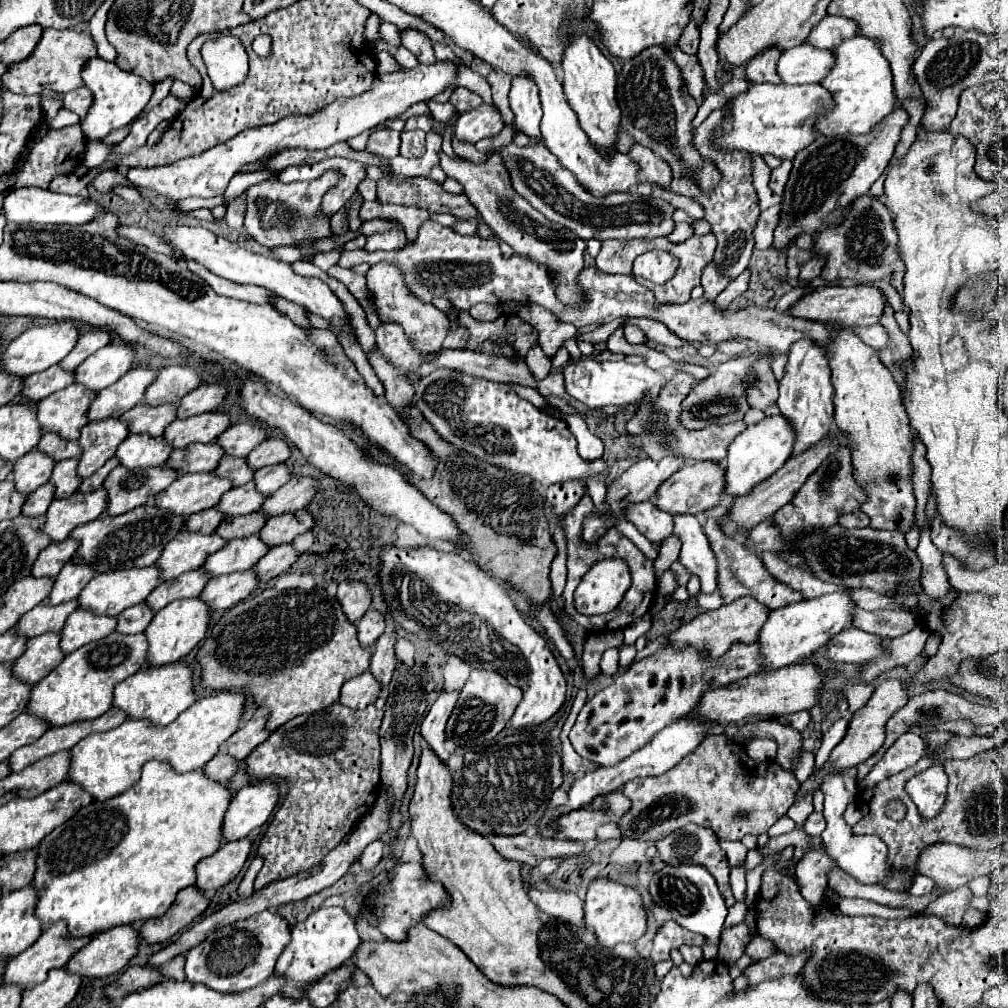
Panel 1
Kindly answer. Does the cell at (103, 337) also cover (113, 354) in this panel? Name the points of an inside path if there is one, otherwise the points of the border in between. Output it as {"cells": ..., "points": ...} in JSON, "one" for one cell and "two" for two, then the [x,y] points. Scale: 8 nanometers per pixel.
{"cells":"two","points":[[74,371],[97,350],[112,343]]}

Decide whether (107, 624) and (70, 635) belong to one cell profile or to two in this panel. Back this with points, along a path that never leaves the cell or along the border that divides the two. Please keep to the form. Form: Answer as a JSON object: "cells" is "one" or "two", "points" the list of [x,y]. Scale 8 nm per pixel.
{"cells":"one","points":[[103,629],[78,633]]}

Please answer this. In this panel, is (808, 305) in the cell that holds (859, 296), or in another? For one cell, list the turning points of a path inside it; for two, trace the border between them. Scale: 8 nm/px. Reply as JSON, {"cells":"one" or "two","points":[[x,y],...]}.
{"cells":"one","points":[[834,292]]}

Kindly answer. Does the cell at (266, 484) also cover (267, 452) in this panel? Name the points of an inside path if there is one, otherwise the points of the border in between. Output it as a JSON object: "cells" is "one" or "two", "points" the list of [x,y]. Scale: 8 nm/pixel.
{"cells":"two","points":[[256,471],[259,468],[264,468],[265,466],[272,466],[278,463],[285,463]]}

